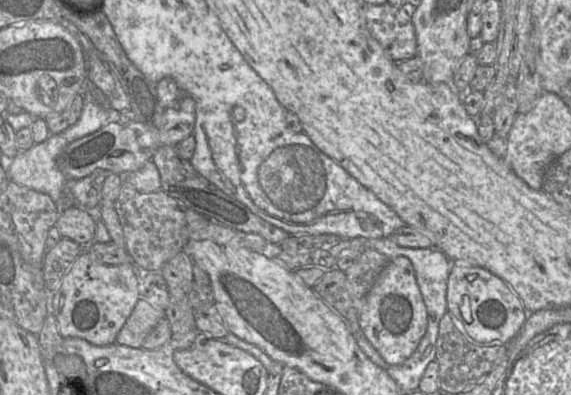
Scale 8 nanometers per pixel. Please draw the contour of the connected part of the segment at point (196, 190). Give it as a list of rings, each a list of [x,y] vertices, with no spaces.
[[[164,145],[159,147],[154,153],[152,160],[160,174],[161,189],[208,220],[231,228],[239,234],[257,233],[272,246],[279,245],[289,236],[284,230],[261,219],[243,203],[227,195],[199,174],[192,166],[190,160],[186,160],[179,155],[177,146]]]

